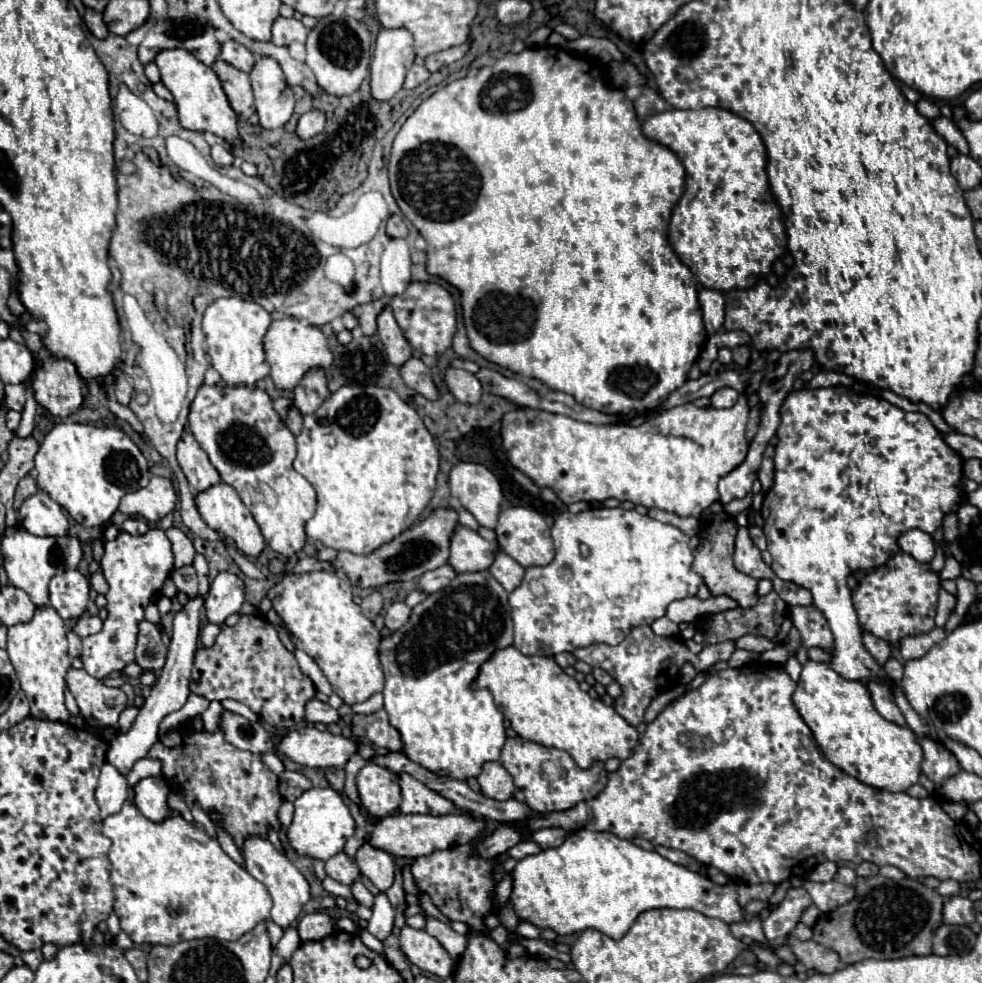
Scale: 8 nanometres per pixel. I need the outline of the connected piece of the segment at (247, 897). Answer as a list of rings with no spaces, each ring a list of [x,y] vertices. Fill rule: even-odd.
[[[126,801],[120,813],[104,819],[102,833],[112,841],[108,857],[112,863],[110,881],[116,895],[114,913],[120,919],[122,931],[136,945],[176,945],[180,941],[200,937],[236,941],[258,923],[268,919],[272,909],[268,889],[244,867],[232,861],[222,851],[218,839],[208,837],[200,823],[190,823],[180,813],[166,815],[162,821],[154,823],[144,817],[136,805]]]

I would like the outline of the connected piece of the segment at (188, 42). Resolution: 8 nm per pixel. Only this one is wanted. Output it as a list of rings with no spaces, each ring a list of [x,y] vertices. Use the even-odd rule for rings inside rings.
[[[168,19],[156,23],[144,37],[144,41],[138,47],[138,59],[142,65],[148,65],[154,61],[156,53],[162,49],[174,49],[182,47],[194,53],[204,65],[212,65],[220,55],[220,43],[214,37],[214,27],[202,25],[192,27],[186,19]]]

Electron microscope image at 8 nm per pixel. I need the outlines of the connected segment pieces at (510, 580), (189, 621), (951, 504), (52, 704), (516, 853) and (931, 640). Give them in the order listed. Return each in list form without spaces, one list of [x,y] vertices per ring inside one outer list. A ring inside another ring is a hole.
[[[498,547],[494,563],[490,565],[488,571],[508,593],[514,591],[522,583],[522,577],[524,577],[524,567],[518,565],[510,555],[506,555],[502,547]]]
[[[204,595],[190,597],[188,603],[174,615],[172,641],[170,641],[170,647],[168,647],[168,657],[166,657],[166,665],[162,667],[160,679],[152,685],[152,691],[146,697],[146,703],[140,709],[132,729],[126,731],[126,733],[118,733],[110,741],[110,749],[108,749],[106,761],[112,763],[122,773],[128,773],[138,759],[148,755],[150,745],[154,745],[154,741],[158,741],[158,725],[160,725],[162,717],[166,717],[172,711],[178,711],[186,703],[186,699],[190,695],[190,687],[188,685],[190,685],[190,671],[192,671],[192,663],[194,663],[194,653],[198,649],[200,609],[202,609],[202,605],[204,605]]]
[[[834,385],[820,389],[802,389],[790,393],[780,407],[780,427],[776,431],[776,455],[774,455],[774,485],[764,497],[764,535],[768,541],[768,551],[772,555],[772,571],[800,587],[812,591],[814,605],[828,619],[828,626],[834,636],[834,653],[830,667],[840,673],[844,679],[852,681],[878,681],[886,683],[894,691],[894,701],[900,707],[906,725],[916,735],[918,745],[922,747],[924,761],[922,773],[940,787],[946,779],[960,773],[958,759],[930,733],[922,723],[918,713],[906,701],[898,683],[886,677],[886,671],[870,657],[862,645],[862,629],[858,625],[856,609],[852,605],[852,593],[848,591],[846,579],[852,571],[860,567],[872,569],[880,563],[884,565],[890,557],[898,553],[896,541],[906,529],[922,529],[934,533],[944,515],[956,511],[962,503],[962,465],[964,459],[944,441],[942,433],[932,425],[924,413],[908,413],[900,407],[888,403],[882,397],[870,393],[858,393],[850,387]]]
[[[50,605],[38,607],[28,623],[8,627],[8,655],[20,679],[22,691],[28,697],[30,715],[36,719],[64,723],[70,719],[70,713],[64,707],[64,677],[72,665],[72,657],[68,655],[66,633],[66,623],[62,621],[62,617],[58,617],[58,613],[54,613],[54,609],[50,609]]]
[[[512,847],[506,855],[502,855],[502,859],[506,859],[506,857],[514,857],[514,859],[524,859],[524,857],[528,857],[528,855],[534,855],[534,853],[538,853],[540,851],[540,847]]]
[[[936,627],[932,629],[930,633],[922,633],[922,635],[916,635],[916,637],[902,637],[902,641],[898,641],[898,651],[900,651],[900,657],[904,661],[908,659],[918,659],[922,657],[932,645],[936,645],[938,641],[942,641],[946,637],[944,629]]]

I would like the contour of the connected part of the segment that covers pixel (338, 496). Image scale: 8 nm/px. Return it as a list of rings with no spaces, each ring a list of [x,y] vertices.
[[[348,385],[348,387],[338,389],[318,407],[316,413],[304,417],[304,427],[302,427],[302,433],[296,437],[296,447],[298,447],[298,455],[294,459],[294,469],[312,483],[312,487],[316,489],[316,495],[318,495],[318,509],[316,509],[316,515],[306,523],[306,535],[314,541],[320,541],[324,547],[332,547],[336,551],[350,551],[356,555],[372,553],[378,547],[382,547],[384,543],[396,539],[402,531],[406,531],[418,519],[418,515],[426,509],[426,505],[430,503],[430,499],[434,495],[436,475],[438,475],[438,449],[434,445],[432,435],[424,427],[420,415],[410,405],[406,405],[392,389],[384,389],[378,385],[370,385],[370,387]]]

